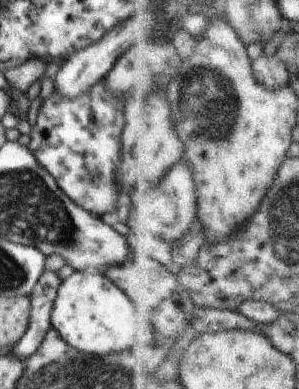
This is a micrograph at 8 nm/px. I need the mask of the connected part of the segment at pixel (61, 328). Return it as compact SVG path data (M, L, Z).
M75 271L72 276L62 281L57 289L57 296L51 313L51 326L72 349L87 354L111 354L112 352L133 352L158 350L157 330L153 324L153 312L144 306L140 309L132 304L126 294L113 284L102 272L88 274L86 271Z

